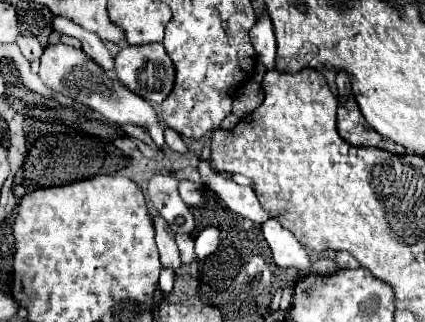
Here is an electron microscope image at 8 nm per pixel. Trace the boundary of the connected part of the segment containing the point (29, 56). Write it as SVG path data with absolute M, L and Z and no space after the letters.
M21 35L21 37L17 39L17 45L19 45L19 49L21 49L21 53L25 55L27 61L40 59L41 53L43 53L43 47L41 47L41 43L39 43L35 37Z

